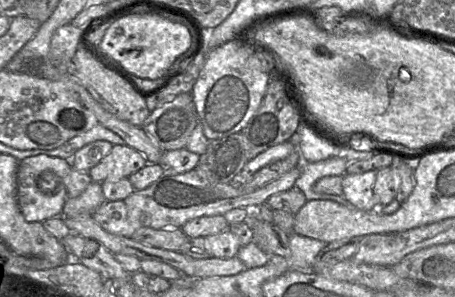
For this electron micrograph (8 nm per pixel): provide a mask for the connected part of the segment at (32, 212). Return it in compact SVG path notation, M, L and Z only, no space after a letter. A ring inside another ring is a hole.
M45 155L29 157L19 162L17 172L17 202L28 222L43 222L62 215L68 198L65 178L72 170L71 160Z

